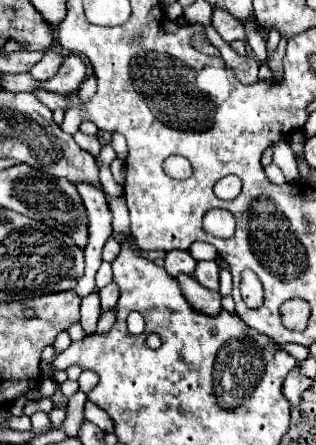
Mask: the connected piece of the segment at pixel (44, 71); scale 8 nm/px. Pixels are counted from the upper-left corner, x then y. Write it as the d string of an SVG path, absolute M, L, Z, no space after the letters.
M44 51L44 57L28 71L36 81L48 81L56 75L56 71L60 69L62 57L54 51Z

